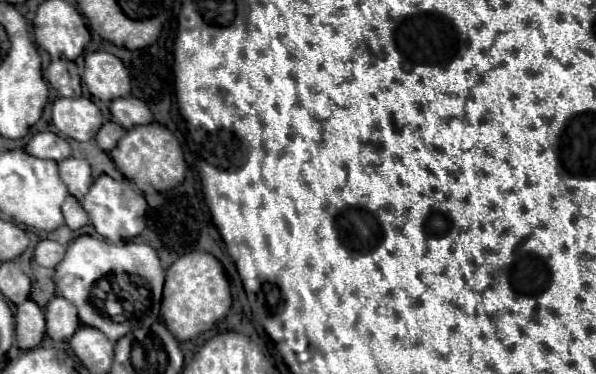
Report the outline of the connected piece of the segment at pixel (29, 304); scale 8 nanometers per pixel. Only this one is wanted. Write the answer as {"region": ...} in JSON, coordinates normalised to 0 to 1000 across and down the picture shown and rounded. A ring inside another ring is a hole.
{"region":[[[44,802],[27,829],[27,914],[30,930],[47,936],[67,925],[74,904],[74,840],[67,818],[54,802]]]}

